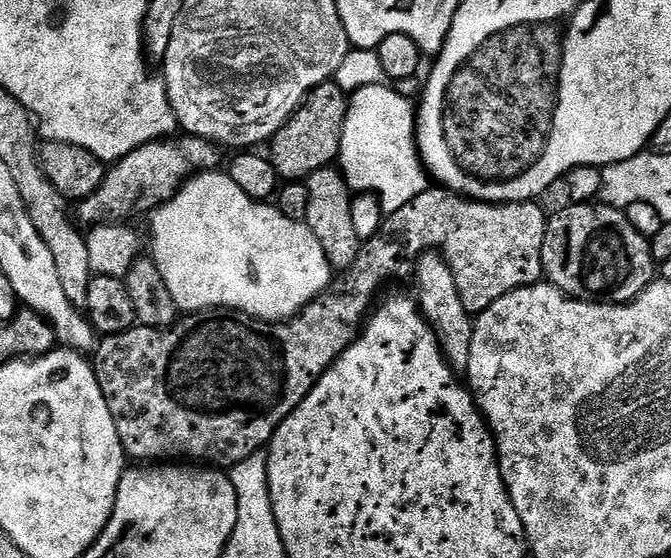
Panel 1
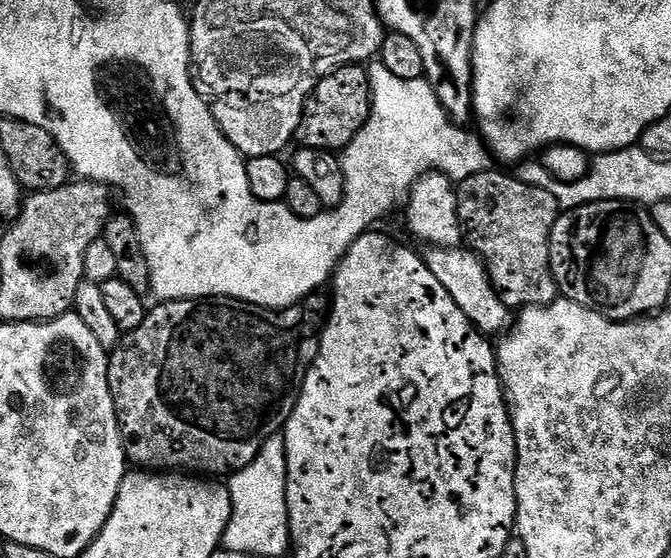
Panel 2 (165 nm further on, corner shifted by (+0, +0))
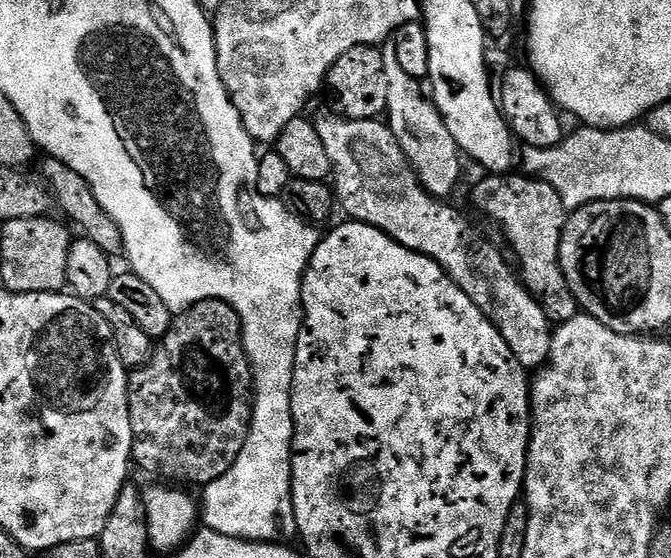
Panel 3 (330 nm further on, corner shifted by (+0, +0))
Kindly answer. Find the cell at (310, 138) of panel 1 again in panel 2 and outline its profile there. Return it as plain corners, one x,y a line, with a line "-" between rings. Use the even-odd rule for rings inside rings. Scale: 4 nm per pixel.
367,67
337,68
330,75
317,80
316,89
308,97
308,103
304,106
304,113
294,137
295,143
302,148
339,153
362,130
371,114
371,102

